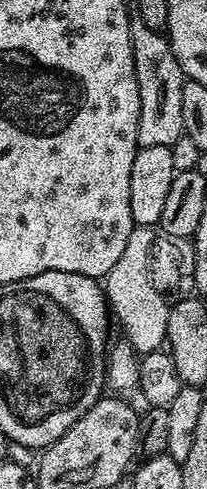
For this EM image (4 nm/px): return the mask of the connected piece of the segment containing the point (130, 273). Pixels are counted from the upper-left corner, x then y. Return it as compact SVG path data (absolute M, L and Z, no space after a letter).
M134 227L125 241L125 250L105 276L105 294L112 316L119 318L125 341L140 356L160 350L167 343L166 327L169 325L170 306L168 299L157 291L150 277L150 249L156 239L154 227Z

